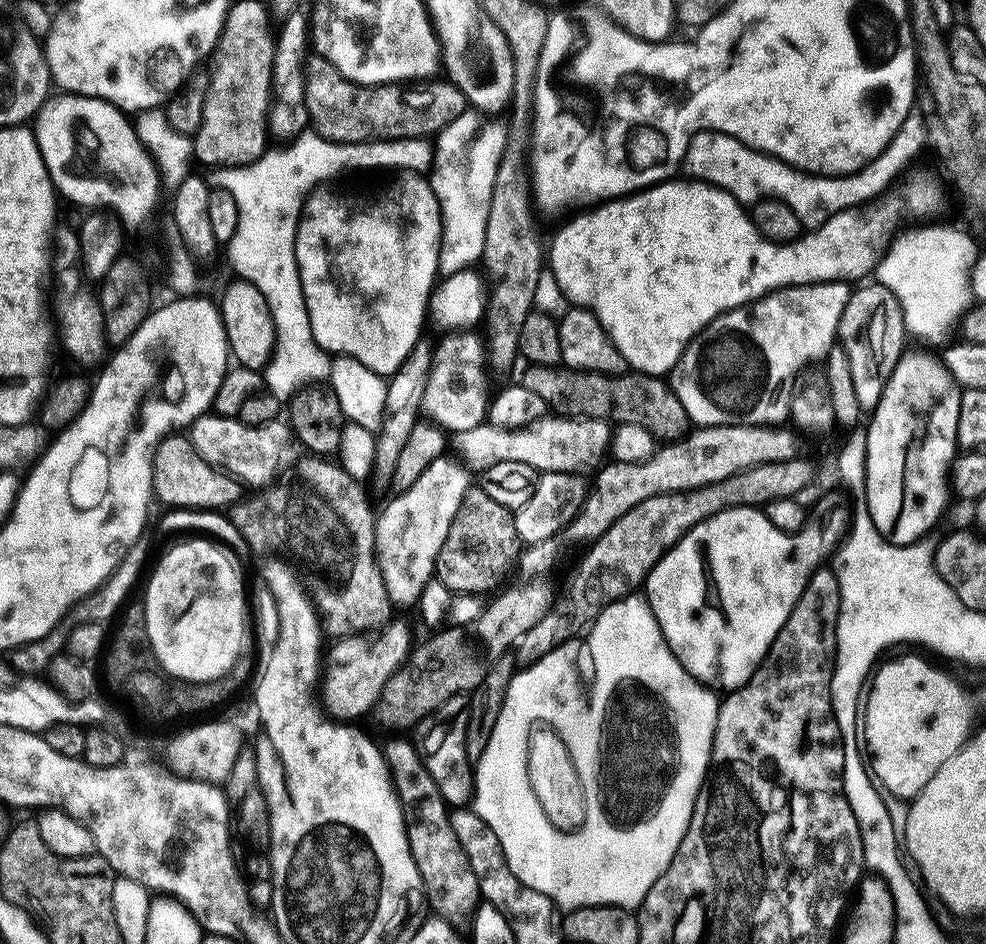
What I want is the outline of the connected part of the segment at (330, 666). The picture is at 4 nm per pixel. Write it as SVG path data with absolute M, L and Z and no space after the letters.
M396 618L385 624L371 639L363 635L345 636L333 644L336 645L327 649L322 660L324 669L318 696L320 700L324 699L323 711L331 719L337 722L356 722L359 716L364 716L367 712L369 715L375 709L386 682L408 659L408 628Z

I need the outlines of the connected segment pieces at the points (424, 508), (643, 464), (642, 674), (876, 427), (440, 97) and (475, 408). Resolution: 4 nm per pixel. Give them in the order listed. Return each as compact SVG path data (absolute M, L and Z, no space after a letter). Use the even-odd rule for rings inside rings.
M440 455L437 460L426 466L426 471L417 478L414 486L405 492L397 492L392 501L379 510L376 516L376 561L382 574L382 582L386 586L386 594L397 609L418 605L423 587L434 576L436 556L442 550L442 542L446 542L446 534L450 534L450 522L454 522L454 514L458 514L458 506L470 487L470 473L457 459L447 460L447 455Z
M723 424L709 428L696 426L682 439L673 440L657 447L650 458L636 462L612 460L597 474L596 481L594 479L591 481L584 505L580 508L580 513L568 523L566 536L572 540L588 542L602 535L614 522L618 522L618 518L622 518L622 514L626 514L626 510L634 510L634 506L638 506L638 502L646 502L646 498L654 498L658 494L666 492L688 492L691 488L701 488L706 484L713 484L722 478L728 478L730 474L753 468L758 464L795 460L799 453L796 451L800 448L795 435L797 436L797 433L788 426L756 424Z
M643 594L623 596L618 602L607 604L602 609L596 621L587 629L583 639L567 640L562 646L550 650L550 654L546 654L538 662L534 662L528 668L519 669L513 675L510 686L506 690L506 698L502 702L502 710L498 710L498 718L494 722L490 742L486 742L486 750L482 750L479 760L474 764L474 811L482 818L482 822L486 822L486 826L490 826L490 830L494 830L494 834L498 834L502 854L512 873L526 886L546 894L546 898L550 898L557 909L571 910L599 904L613 904L629 910L639 909L650 886L654 886L654 882L658 882L666 866L670 866L690 826L690 818L694 814L694 802L708 775L708 763L712 757L712 739L718 722L719 709L720 700L717 693L707 684L700 683L689 674L682 666L682 662L678 662L678 658L670 650L650 610L647 596ZM538 722L542 722L542 728L552 728L560 736L562 742L565 743L566 750L569 751L574 770L580 779L584 795L585 816L575 831L564 831L551 824L549 814L546 814L544 804L538 798L540 794L534 788L532 760L530 760L530 730L538 728Z
M908 350L894 366L886 390L882 390L882 398L871 413L872 421L866 425L869 438L862 500L868 506L874 526L891 544L914 544L925 539L944 512L950 497L950 465L958 455L956 435L960 394L956 379L937 353L935 356L932 352Z
M315 54L307 57L304 66L304 97L311 131L339 144L405 140L415 136L432 138L466 111L462 90L447 78L423 78L398 84L356 84Z
M457 330L445 335L443 339L444 341L440 345L438 343L435 345L432 369L428 372L428 377L426 378L426 386L420 399L420 407L423 415L428 415L425 417L431 423L447 430L449 433L455 434L462 430L474 430L474 426L485 423L490 403L488 393L486 394L488 382L484 378L484 372L486 373L486 349L484 341L472 330Z

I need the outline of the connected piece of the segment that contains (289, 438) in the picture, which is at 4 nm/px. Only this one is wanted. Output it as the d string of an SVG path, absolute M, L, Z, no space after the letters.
M215 414L199 416L190 425L190 439L194 450L198 450L210 466L235 476L241 485L253 484L256 490L271 485L279 477L276 475L287 462L294 445L291 427L283 419L277 418L262 426L246 426L239 418Z

